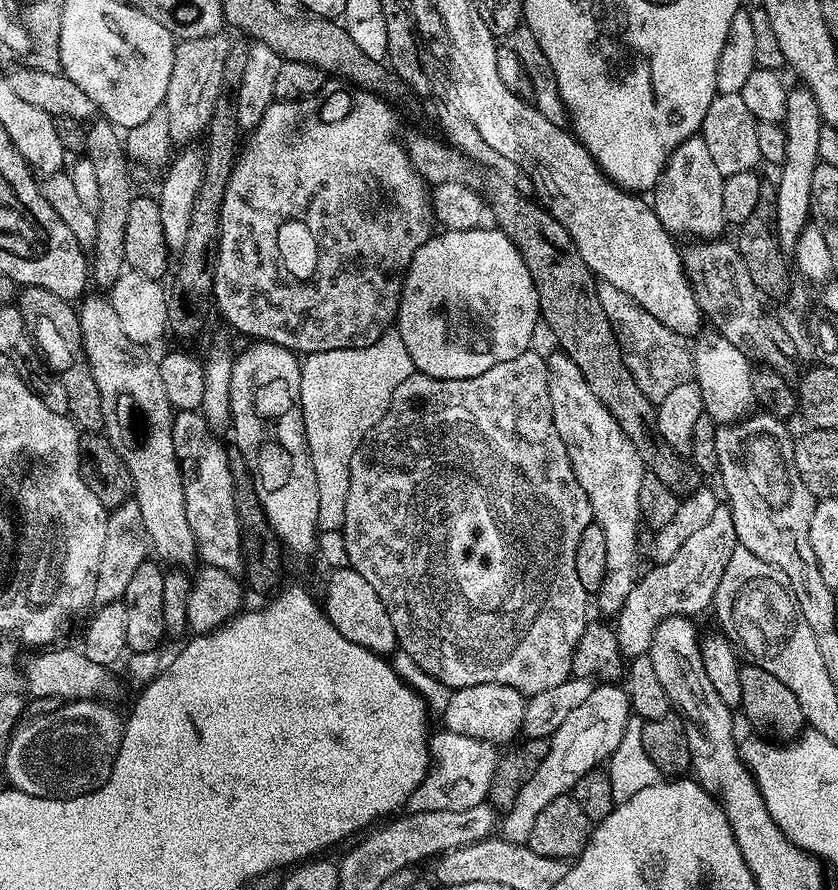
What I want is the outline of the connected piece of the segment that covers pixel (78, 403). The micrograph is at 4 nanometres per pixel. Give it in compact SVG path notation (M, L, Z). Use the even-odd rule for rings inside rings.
M33 286L19 289L18 307L25 320L30 322L34 343L44 363L59 375L62 386L66 386L67 415L72 423L87 433L99 433L104 428L102 394L94 382L88 355L84 352L79 311L69 301L58 298L58 294Z

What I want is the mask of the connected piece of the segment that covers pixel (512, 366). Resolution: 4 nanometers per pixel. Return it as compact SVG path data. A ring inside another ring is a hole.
M535 350L518 354L518 358L510 358L510 362L498 362L498 366L490 366L490 370L486 370L486 374L478 374L476 378L439 380L419 374L406 378L406 382L402 382L402 386L398 386L398 390L394 390L394 398L390 402L386 414L368 431L367 438L360 443L358 450L354 450L354 458L350 458L350 494L346 494L346 518L342 529L348 551L347 563L378 585L384 598L384 605L388 607L390 622L394 622L397 645L410 658L414 658L414 662L418 662L418 666L422 666L422 670L426 670L426 674L438 678L438 682L442 682L453 690L466 686L482 686L483 684L505 684L514 690L523 692L525 697L530 697L534 694L542 694L542 690L554 690L554 686L562 686L562 682L566 682L572 676L572 659L575 656L576 647L590 623L590 617L588 617L590 594L586 590L586 586L582 586L581 579L578 578L578 570L574 566L574 554L578 554L578 538L582 538L582 530L586 530L586 526L590 523L593 523L592 507L586 498L586 490L582 490L582 486L574 474L574 466L570 462L568 447L564 445L554 426L554 414L550 406L550 390L548 389L548 362L543 355L539 356Z

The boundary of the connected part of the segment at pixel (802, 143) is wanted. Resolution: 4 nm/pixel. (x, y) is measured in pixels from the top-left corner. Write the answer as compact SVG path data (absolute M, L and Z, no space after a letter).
M789 87L786 98L786 114L782 121L785 131L785 158L779 169L780 182L775 185L777 192L777 236L784 246L795 245L800 231L809 223L813 211L812 183L818 163L819 132L822 127L818 102L809 88Z

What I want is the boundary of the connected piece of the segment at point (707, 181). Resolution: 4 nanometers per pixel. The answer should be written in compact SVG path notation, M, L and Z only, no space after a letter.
M697 134L686 138L686 142L678 145L670 154L660 181L651 193L650 203L658 214L658 222L662 222L665 230L676 238L692 236L688 238L702 241L723 237L724 228L726 229L722 208L724 178L722 174L718 174L718 166L714 166L703 136Z

